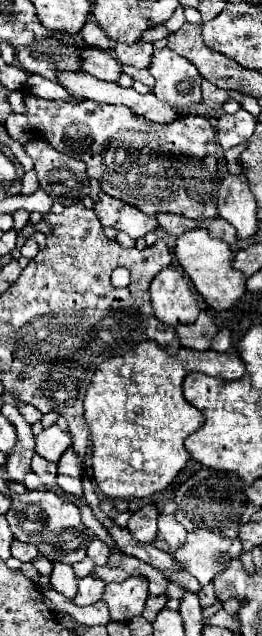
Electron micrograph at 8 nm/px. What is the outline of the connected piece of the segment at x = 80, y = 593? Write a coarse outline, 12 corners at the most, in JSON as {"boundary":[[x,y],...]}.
{"boundary":[[93,576],[77,580],[77,606],[103,598],[105,584]]}

